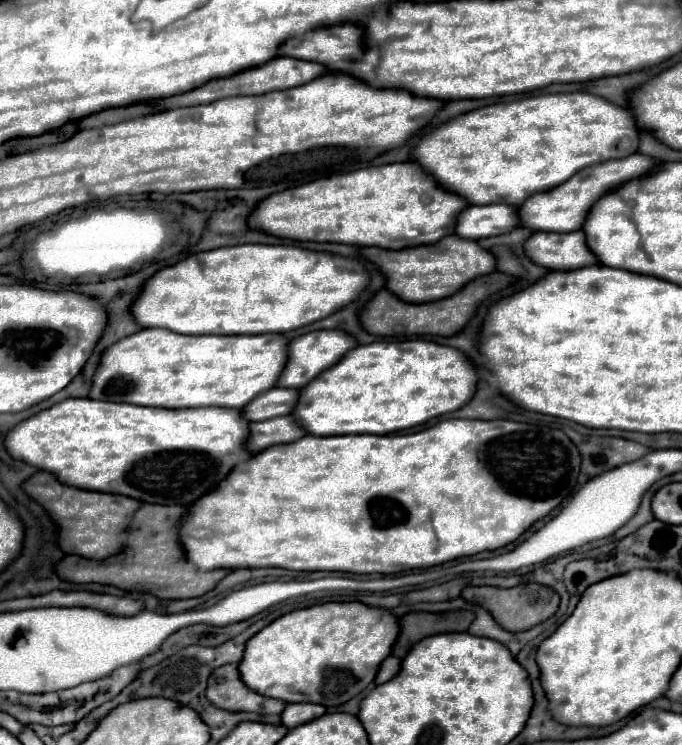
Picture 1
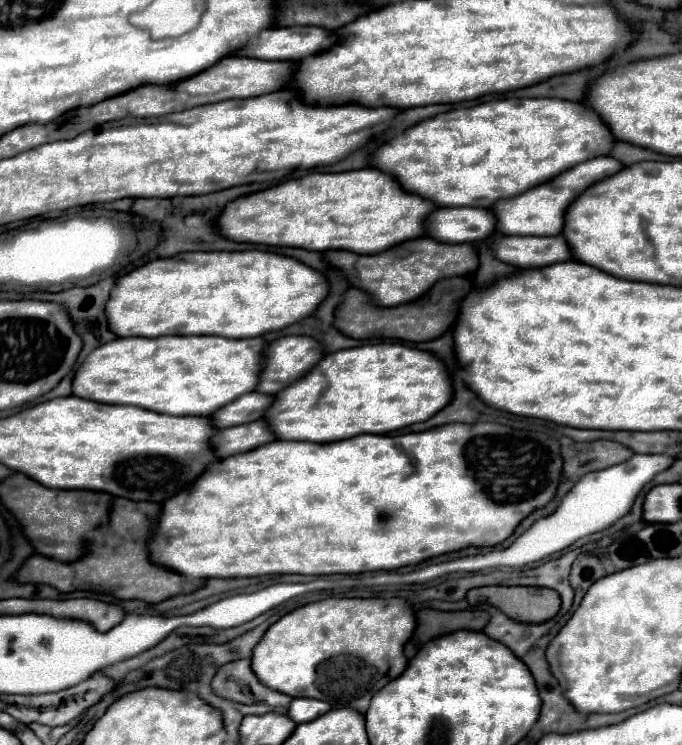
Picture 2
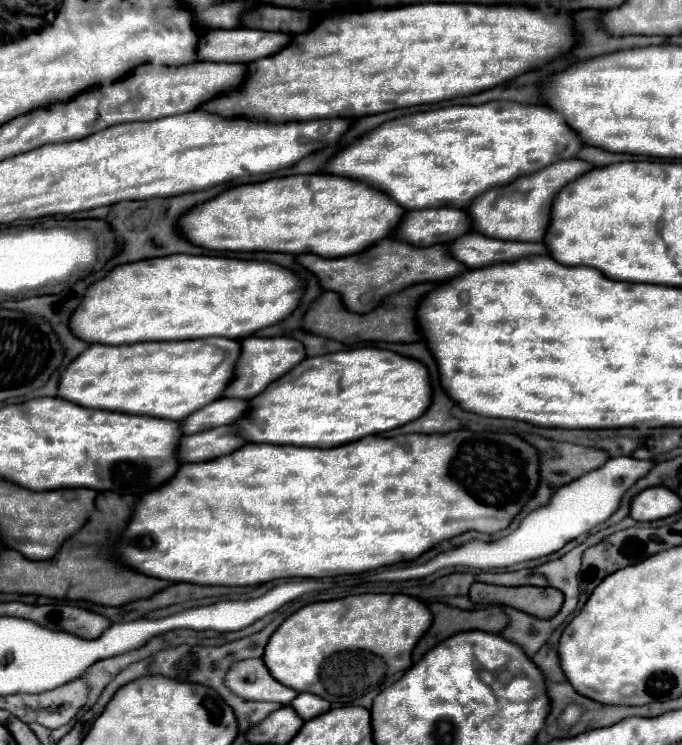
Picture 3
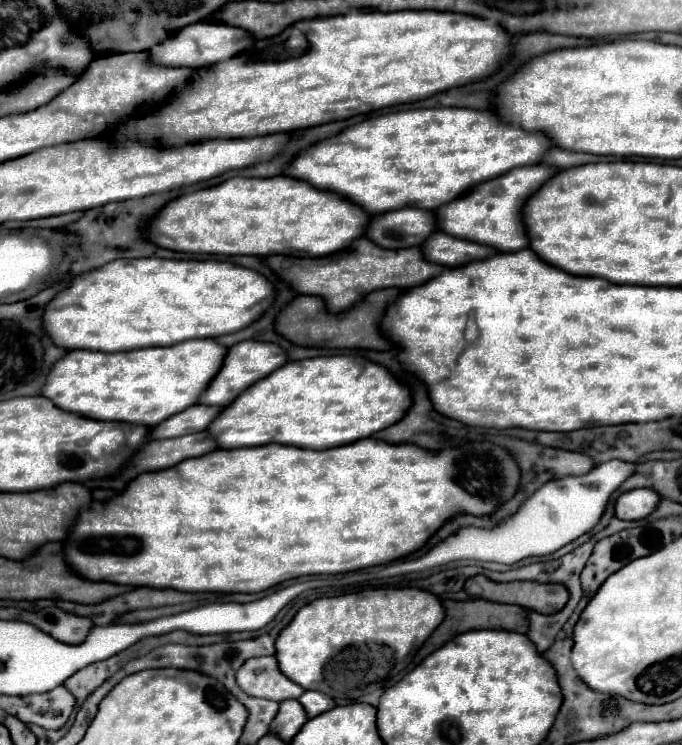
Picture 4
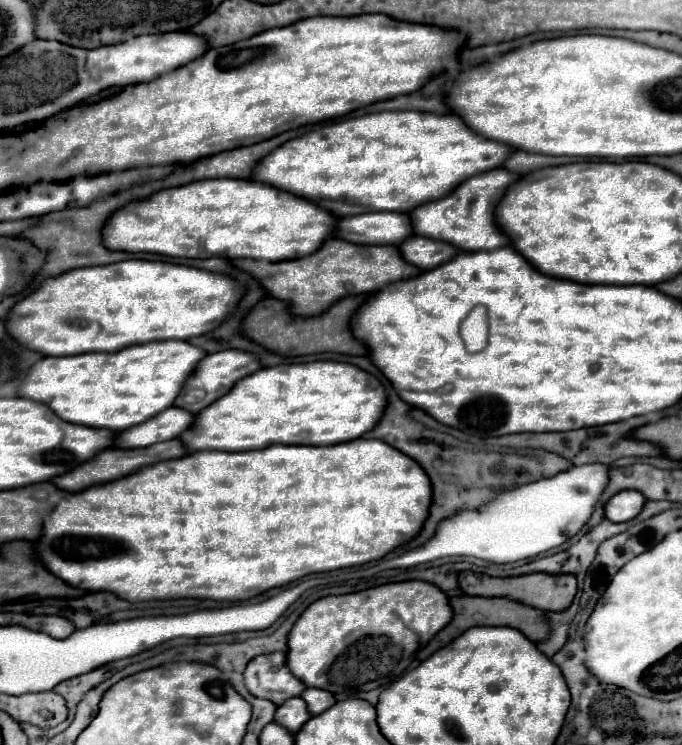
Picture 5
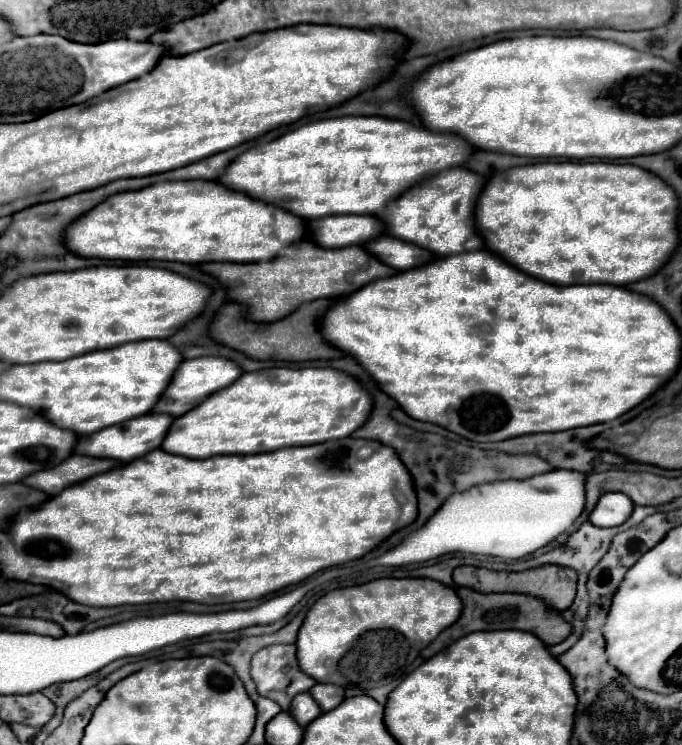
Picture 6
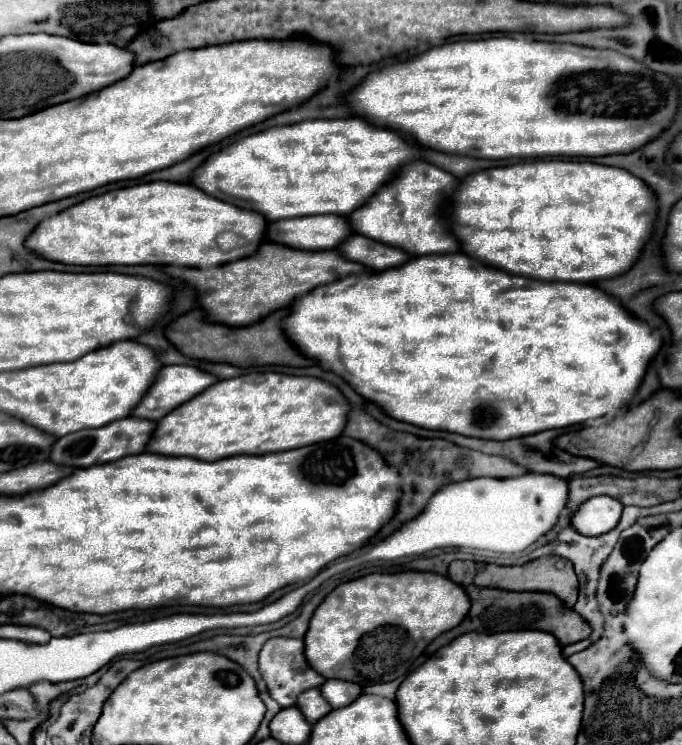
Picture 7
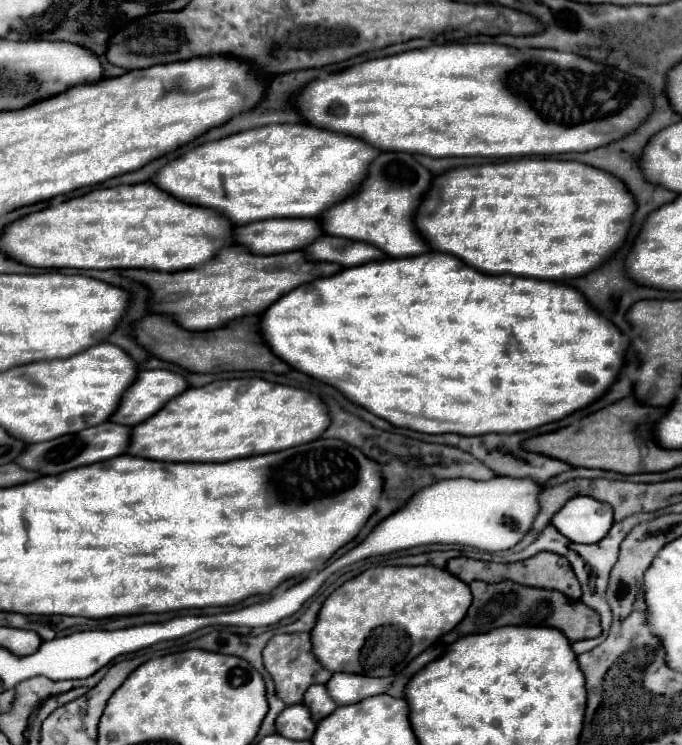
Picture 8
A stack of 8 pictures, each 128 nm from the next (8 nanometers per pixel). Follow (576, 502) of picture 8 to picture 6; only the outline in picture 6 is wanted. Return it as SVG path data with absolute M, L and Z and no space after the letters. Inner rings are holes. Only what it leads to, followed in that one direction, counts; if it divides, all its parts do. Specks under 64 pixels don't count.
M604 494L590 514L590 522L600 528L620 526L634 512L634 502L626 494Z

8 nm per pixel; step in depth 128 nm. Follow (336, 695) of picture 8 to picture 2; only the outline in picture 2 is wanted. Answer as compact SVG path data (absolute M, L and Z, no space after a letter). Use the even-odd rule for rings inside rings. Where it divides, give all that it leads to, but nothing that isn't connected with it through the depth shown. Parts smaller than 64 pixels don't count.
M294 698L292 706L288 708L288 718L292 718L296 724L302 724L316 720L320 714L326 714L328 710L330 710L328 702L312 698Z

